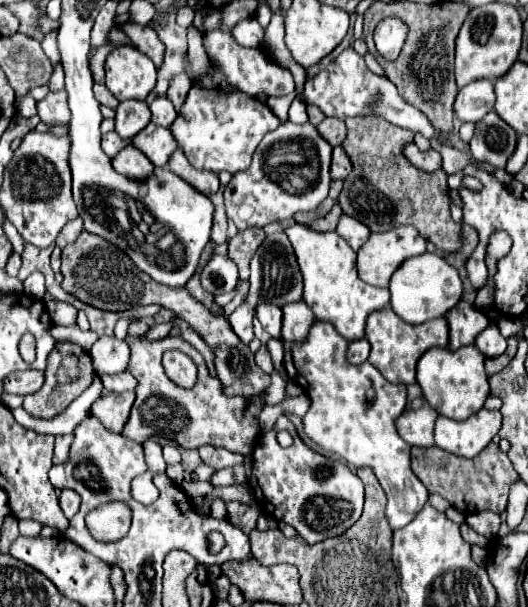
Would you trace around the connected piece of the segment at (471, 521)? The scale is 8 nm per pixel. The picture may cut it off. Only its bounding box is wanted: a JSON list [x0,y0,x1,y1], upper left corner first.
[466,511,500,537]

